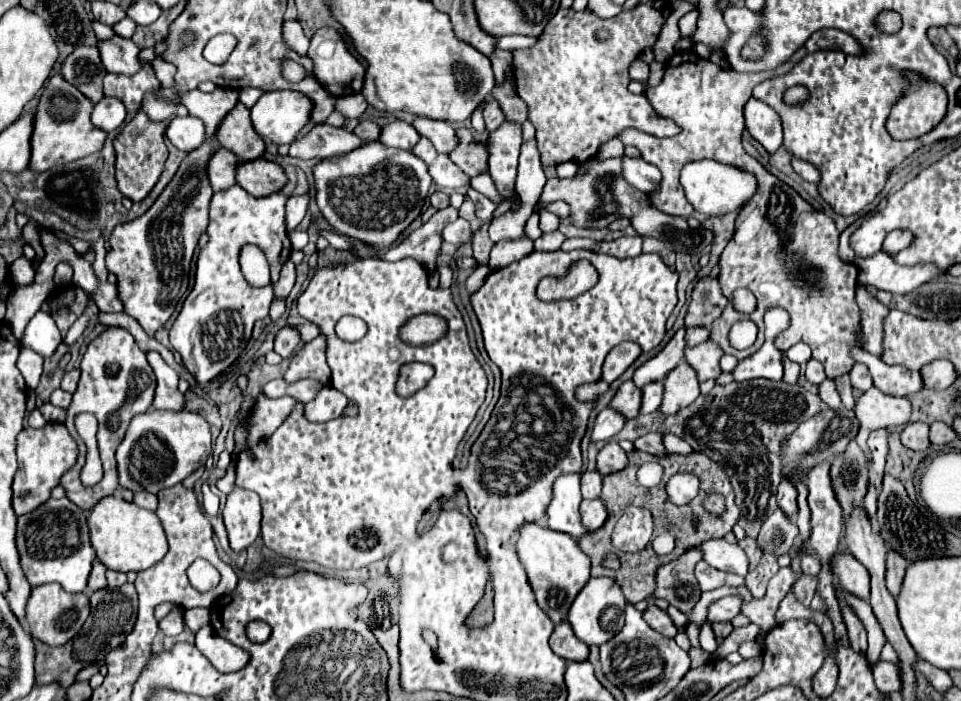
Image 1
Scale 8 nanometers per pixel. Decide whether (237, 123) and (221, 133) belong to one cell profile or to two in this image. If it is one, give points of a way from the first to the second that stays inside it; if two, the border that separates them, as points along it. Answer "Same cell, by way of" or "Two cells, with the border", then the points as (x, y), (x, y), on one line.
Same cell, by way of (229, 126)

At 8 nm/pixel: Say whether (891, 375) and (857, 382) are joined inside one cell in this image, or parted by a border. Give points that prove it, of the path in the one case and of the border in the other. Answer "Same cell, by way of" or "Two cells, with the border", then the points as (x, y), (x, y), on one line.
Two cells, with the border (858, 362), (865, 364), (868, 367), (868, 370), (870, 371), (873, 380), (873, 387)

